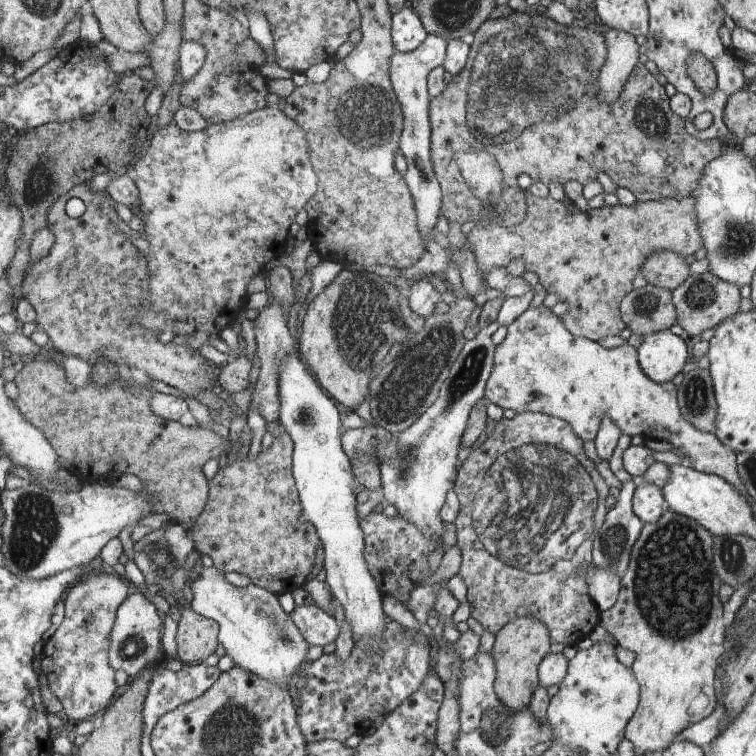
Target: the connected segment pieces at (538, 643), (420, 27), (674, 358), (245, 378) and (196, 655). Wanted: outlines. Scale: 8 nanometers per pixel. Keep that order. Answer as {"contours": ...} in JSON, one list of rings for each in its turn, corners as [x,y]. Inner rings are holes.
{"contours":[[[[523,615],[509,621],[497,634],[492,653],[498,667],[494,687],[499,698],[514,711],[529,708],[534,692],[540,686],[540,665],[551,650],[548,626],[539,618]]],[[[413,8],[403,9],[393,15],[394,28],[392,37],[397,50],[409,52],[419,48],[421,43],[429,36],[421,17]]],[[[669,330],[642,335],[642,343],[636,349],[645,374],[659,384],[669,382],[675,374],[683,372],[685,362],[688,362],[687,346]]],[[[244,354],[224,364],[216,379],[218,390],[221,393],[247,390],[251,384],[251,365],[252,362]]],[[[185,606],[176,637],[179,660],[187,665],[205,662],[219,650],[219,635],[218,622]]]]}

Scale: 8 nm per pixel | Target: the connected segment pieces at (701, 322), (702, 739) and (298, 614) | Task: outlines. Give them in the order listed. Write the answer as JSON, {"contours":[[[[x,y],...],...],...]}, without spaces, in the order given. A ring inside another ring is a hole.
{"contours":[[[[708,270],[701,274],[691,273],[670,293],[676,314],[675,323],[685,330],[691,340],[696,339],[703,330],[713,329],[721,321],[725,321],[727,316],[733,316],[739,310],[737,285],[725,282]]],[[[717,703],[716,708],[709,717],[703,718],[702,721],[688,726],[674,738],[673,741],[687,741],[705,748],[721,730],[721,720],[725,714],[725,707],[722,703]]],[[[319,605],[298,606],[289,614],[310,645],[327,646],[339,636],[339,624]]]]}

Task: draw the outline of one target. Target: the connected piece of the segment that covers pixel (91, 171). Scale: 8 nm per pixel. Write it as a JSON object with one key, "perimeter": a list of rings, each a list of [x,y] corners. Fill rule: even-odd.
{"perimeter":[[[124,74],[117,92],[99,114],[71,122],[47,123],[15,137],[5,188],[21,210],[23,236],[13,264],[4,276],[13,290],[12,304],[23,298],[22,285],[31,266],[32,242],[39,231],[49,228],[48,212],[52,204],[61,195],[73,190],[74,184],[87,181],[96,174],[124,174],[126,170],[135,168],[137,160],[148,153],[158,128],[157,115],[147,114],[145,102],[156,87],[153,81],[144,80],[137,74]],[[15,166],[19,168],[17,178]]]}

